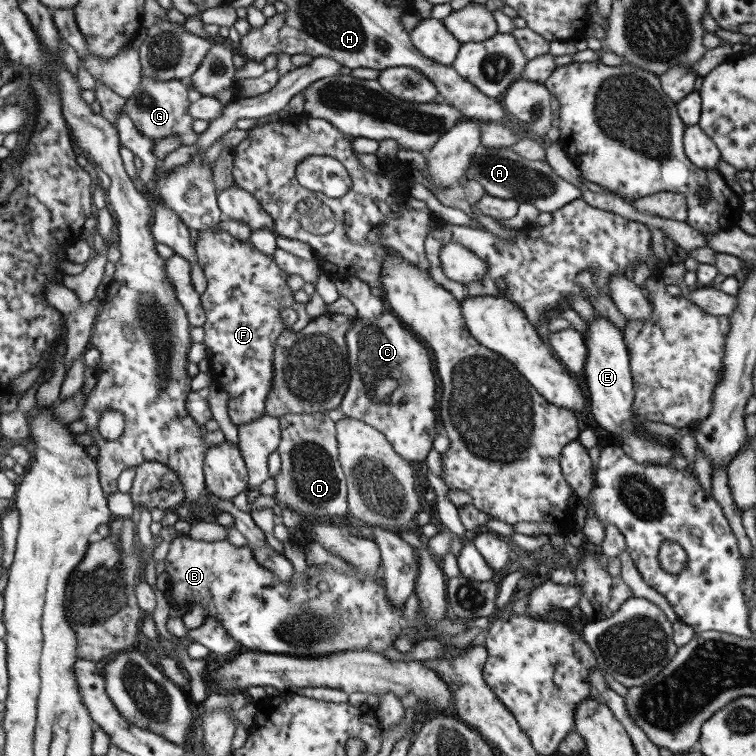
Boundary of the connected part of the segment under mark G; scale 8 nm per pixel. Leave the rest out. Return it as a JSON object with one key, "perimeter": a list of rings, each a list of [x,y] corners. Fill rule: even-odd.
{"perimeter":[[[141,75],[139,89],[135,95],[129,96],[125,103],[125,114],[134,126],[148,138],[161,139],[178,135],[183,145],[192,145],[199,139],[199,134],[193,129],[194,118],[188,115],[188,106],[193,97],[185,81],[179,79],[156,79]]]}

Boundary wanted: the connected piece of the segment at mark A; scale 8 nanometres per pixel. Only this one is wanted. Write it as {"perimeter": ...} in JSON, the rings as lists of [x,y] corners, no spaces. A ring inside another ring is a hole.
{"perimeter":[[[509,147],[478,151],[466,168],[465,178],[478,182],[483,187],[484,195],[532,203],[540,212],[553,213],[582,196],[582,191],[564,177],[558,176],[546,159],[528,160]]]}

